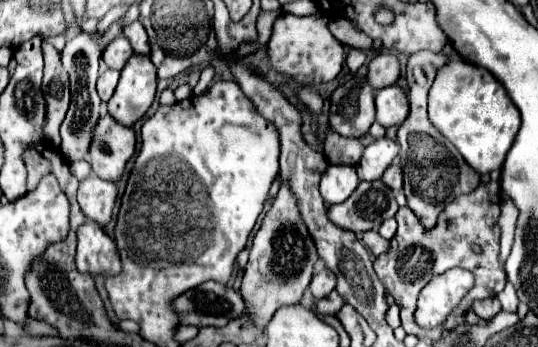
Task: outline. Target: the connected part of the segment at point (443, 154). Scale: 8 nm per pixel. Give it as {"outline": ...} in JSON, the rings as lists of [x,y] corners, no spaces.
{"outline":[[[418,51],[418,53],[412,53],[406,63],[410,115],[398,127],[404,193],[408,199],[408,207],[414,211],[414,215],[420,219],[426,229],[432,229],[436,225],[438,213],[444,209],[444,203],[450,203],[456,195],[474,191],[480,183],[480,175],[468,167],[468,163],[462,159],[458,149],[428,119],[428,109],[426,109],[428,89],[436,77],[438,65],[444,65],[448,61],[450,57],[444,53]]]}

